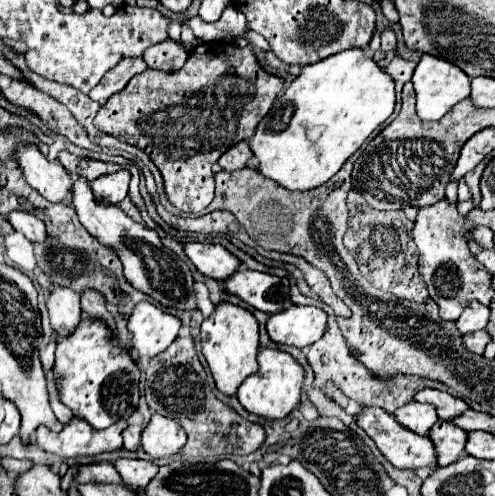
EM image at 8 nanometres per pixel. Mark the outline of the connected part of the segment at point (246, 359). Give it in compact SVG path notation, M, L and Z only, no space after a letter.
M220 302L216 304L214 312L202 322L202 352L208 360L210 372L216 380L216 388L224 392L226 396L236 394L238 386L244 382L248 374L254 374L258 370L256 354L258 354L258 320L254 314L238 304L230 302Z

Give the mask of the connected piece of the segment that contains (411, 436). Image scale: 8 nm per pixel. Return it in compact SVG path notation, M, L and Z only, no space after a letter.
M364 408L362 414L358 416L358 426L366 430L366 434L376 442L380 452L388 458L388 462L396 468L428 468L436 470L438 468L438 456L436 456L436 446L428 436L414 434L412 430L404 428L402 424L396 422L396 418L380 408Z

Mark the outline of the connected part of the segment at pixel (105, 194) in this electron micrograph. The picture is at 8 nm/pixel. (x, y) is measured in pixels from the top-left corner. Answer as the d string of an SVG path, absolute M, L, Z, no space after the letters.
M118 170L114 174L104 174L92 182L92 192L96 194L98 202L106 204L118 204L128 196L128 184L130 184L130 172Z

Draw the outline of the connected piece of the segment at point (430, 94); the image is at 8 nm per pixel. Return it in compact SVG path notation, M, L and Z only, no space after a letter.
M424 54L422 60L418 62L412 82L414 82L414 90L416 90L416 98L418 98L416 110L422 120L442 118L454 104L458 104L460 100L470 96L470 78L458 66L454 66L442 58L430 56L430 54Z

